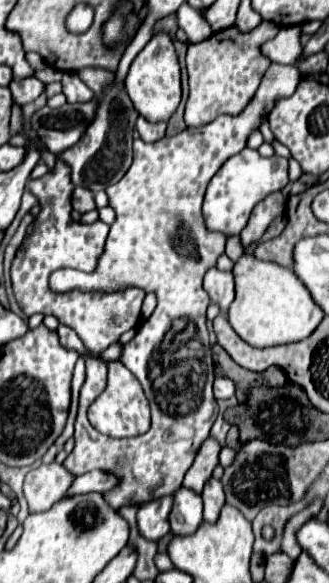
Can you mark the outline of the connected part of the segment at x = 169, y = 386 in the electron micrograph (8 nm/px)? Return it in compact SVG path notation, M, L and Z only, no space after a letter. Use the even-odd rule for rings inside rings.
M273 63L267 73L263 75L263 81L259 85L259 91L253 95L251 103L239 113L239 115L221 115L207 127L197 127L197 129L185 129L177 133L175 137L165 137L155 143L145 143L137 139L133 143L133 165L125 173L125 177L111 185L107 189L109 195L109 205L115 209L117 219L111 225L105 253L99 259L99 265L93 273L81 273L75 269L59 269L49 277L51 289L53 291L71 291L71 289L81 289L81 291L97 291L97 289L113 289L113 287L127 287L135 285L145 289L147 293L153 291L157 295L157 307L153 315L141 325L137 335L123 345L123 355L121 361L123 365L141 381L145 395L151 405L151 427L147 433L139 437L123 437L123 439L113 439L107 435L101 435L97 429L91 427L87 421L87 409L103 393L105 381L107 381L107 369L103 369L103 363L97 359L87 359L87 379L81 387L81 399L79 399L79 415L75 421L75 447L71 455L65 459L65 467L75 473L83 475L93 469L105 469L121 479L119 487L113 491L107 491L105 497L109 503L117 509L123 507L125 503L147 503L153 499L159 499L163 495L173 495L181 483L183 475L189 471L191 463L195 461L195 455L199 453L199 447L203 439L209 437L209 431L213 427L213 417L217 409L217 401L213 397L213 359L211 359L211 345L209 345L209 333L205 327L205 311L209 307L209 295L203 289L203 275L215 267L217 259L225 253L225 243L227 237L223 233L211 233L203 225L203 215L201 215L201 203L205 189L211 181L211 177L219 171L219 167L239 151L247 147L247 139L253 131L257 131L271 113L271 107L287 95L295 93L295 87L301 79L299 67L295 65L281 65ZM177 425L187 425L193 429L193 433L171 433Z

